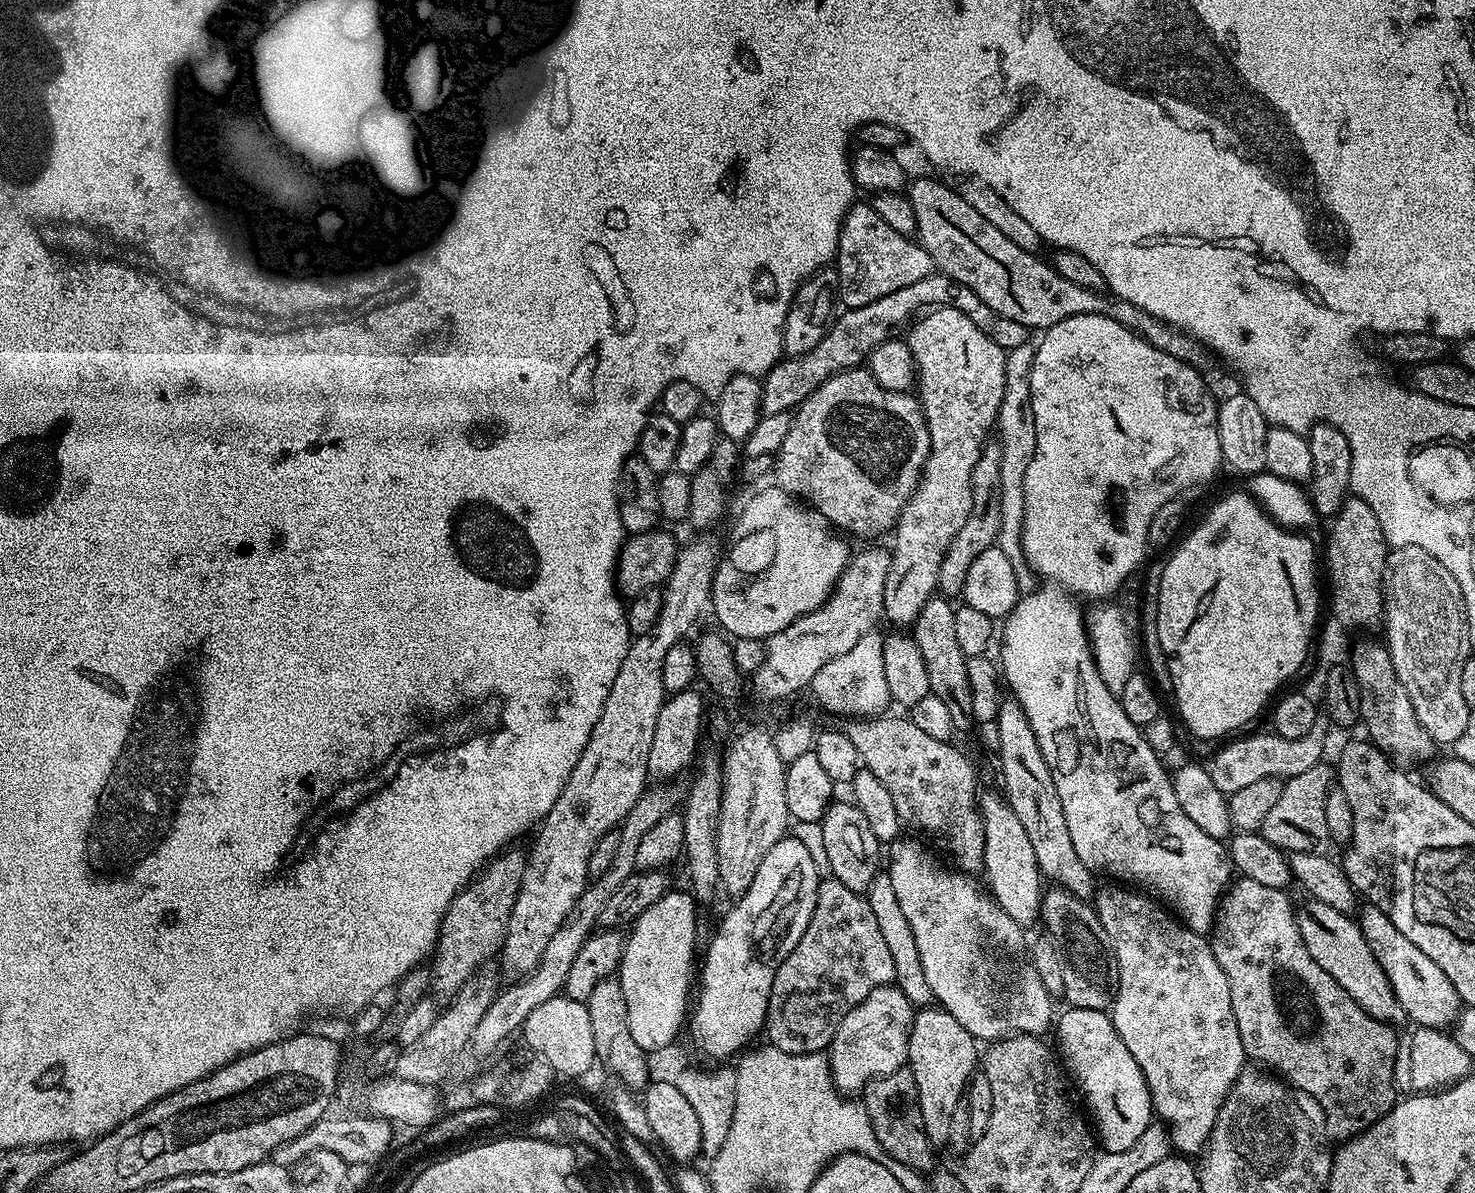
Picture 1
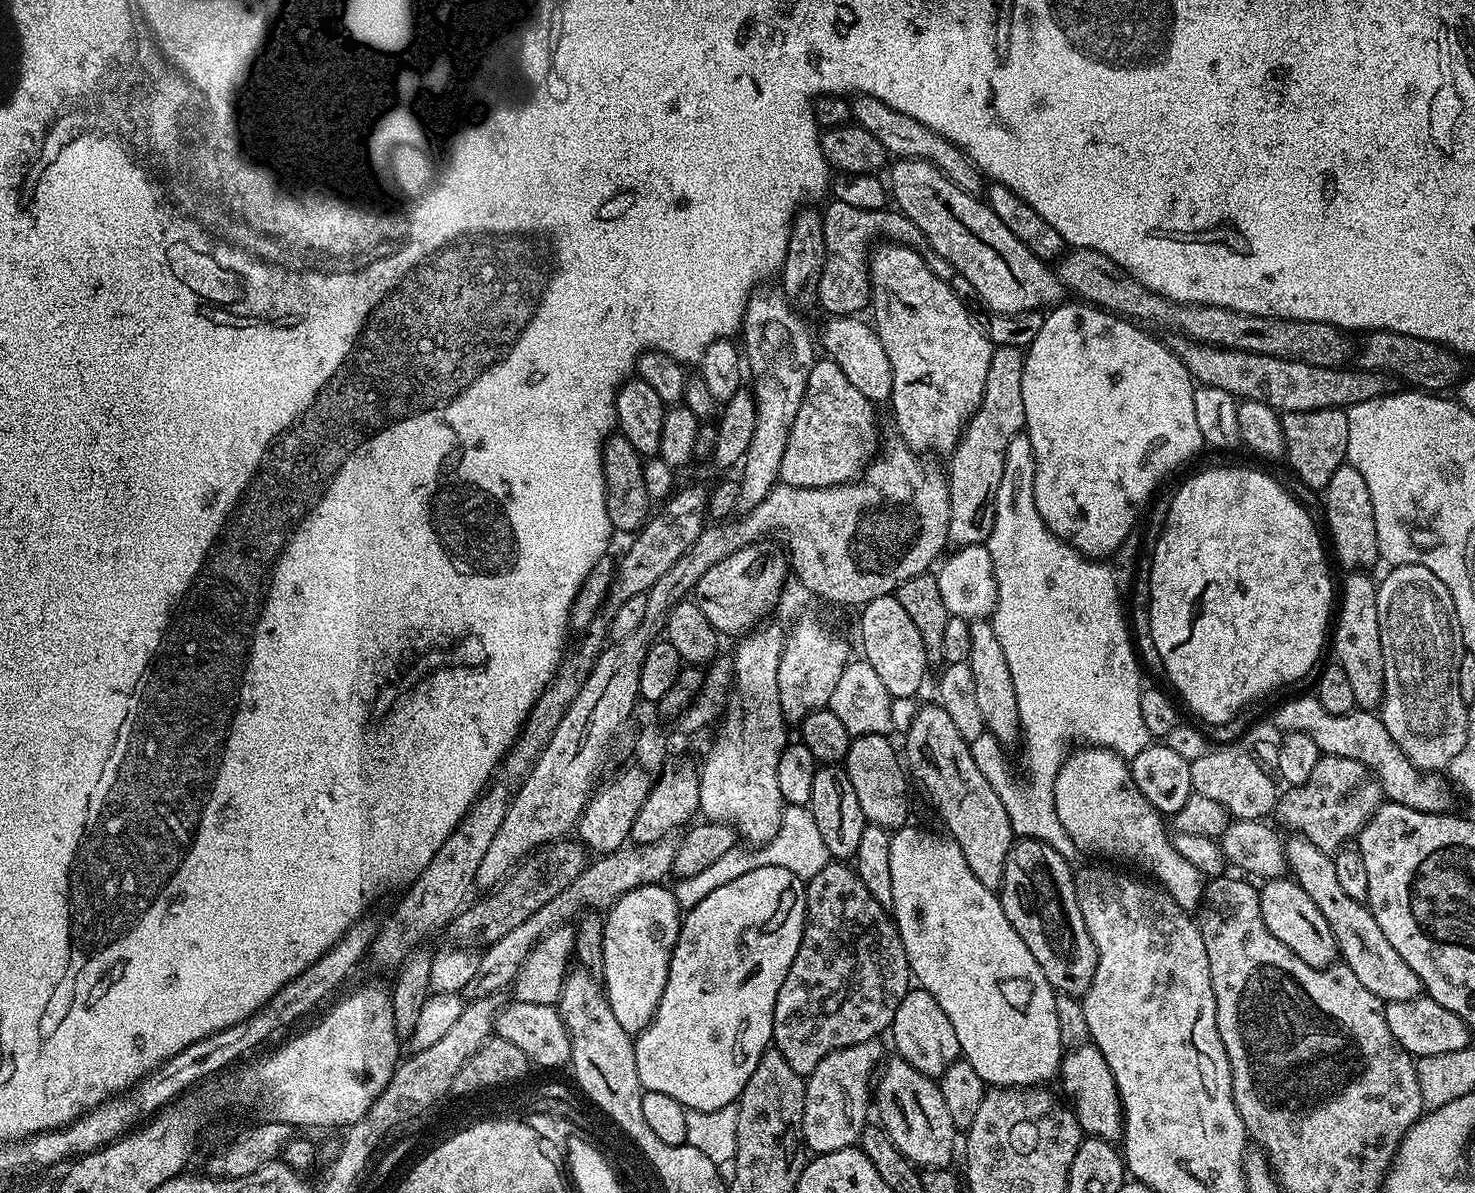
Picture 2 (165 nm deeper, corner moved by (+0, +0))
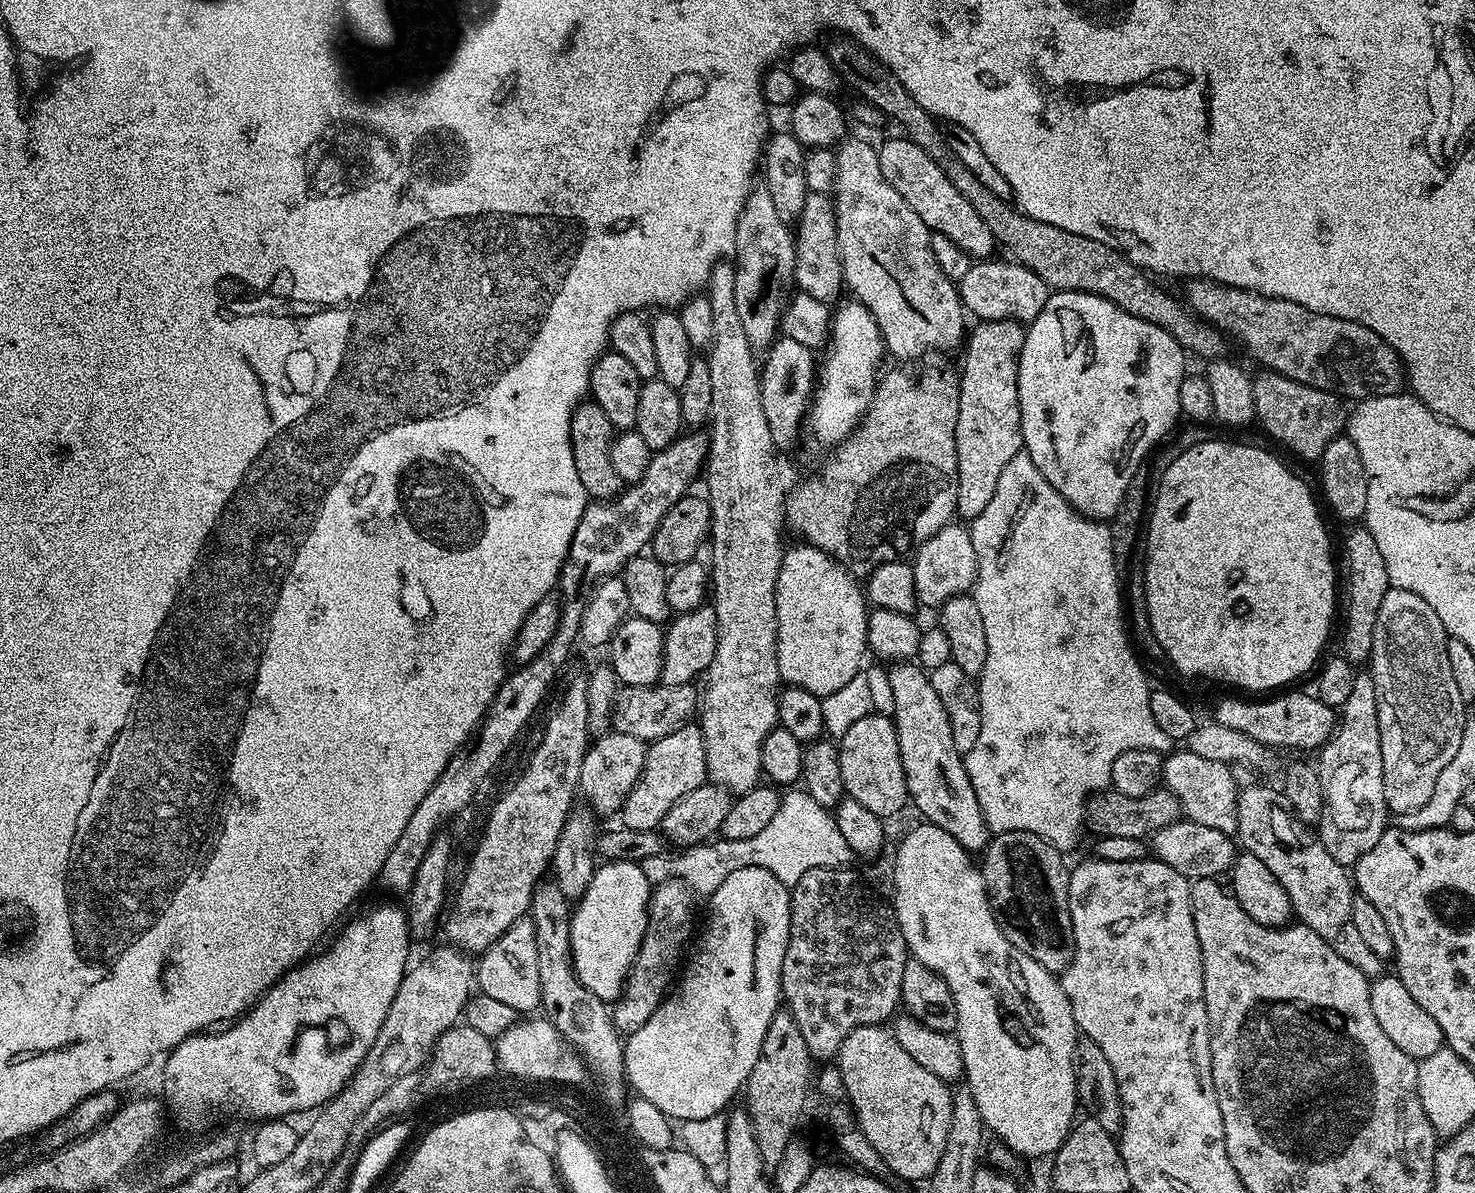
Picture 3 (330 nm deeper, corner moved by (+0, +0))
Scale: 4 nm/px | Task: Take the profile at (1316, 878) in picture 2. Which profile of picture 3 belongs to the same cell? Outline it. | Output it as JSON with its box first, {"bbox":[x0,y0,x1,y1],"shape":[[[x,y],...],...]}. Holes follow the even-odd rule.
{"bbox":[1235,784,1386,978],"shape":[[[1256,784],[1253,788],[1248,788],[1245,792],[1243,789],[1239,793],[1236,799],[1236,809],[1238,810],[1238,826],[1235,835],[1238,837],[1243,851],[1258,858],[1258,862],[1263,862],[1266,870],[1270,870],[1270,874],[1274,874],[1274,878],[1278,878],[1282,890],[1286,890],[1286,894],[1290,898],[1295,919],[1299,923],[1305,924],[1310,930],[1314,930],[1314,934],[1318,934],[1318,938],[1322,938],[1322,942],[1326,942],[1326,946],[1330,946],[1330,950],[1334,950],[1334,954],[1342,954],[1342,958],[1346,958],[1346,962],[1350,962],[1350,966],[1362,970],[1364,976],[1375,978],[1381,975],[1386,968],[1385,961],[1380,960],[1378,954],[1374,954],[1374,950],[1370,950],[1370,946],[1366,946],[1366,942],[1358,934],[1357,927],[1354,926],[1352,917],[1354,880],[1349,869],[1345,865],[1334,862],[1334,858],[1330,858],[1330,854],[1326,854],[1326,850],[1315,835],[1308,836],[1309,825],[1303,824],[1300,817],[1293,812],[1283,791],[1279,787],[1267,788],[1264,784]]]}

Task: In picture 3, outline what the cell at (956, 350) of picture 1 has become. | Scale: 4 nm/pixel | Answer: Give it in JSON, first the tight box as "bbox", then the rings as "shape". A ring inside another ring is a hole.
{"bbox":[835,138,966,360],"shape":[[[848,138],[835,149],[836,187],[836,247],[840,250],[840,265],[844,271],[847,291],[853,292],[855,299],[865,304],[872,312],[874,322],[884,339],[887,355],[900,360],[916,360],[935,348],[961,347],[966,336],[964,316],[966,309],[960,301],[957,285],[938,266],[932,249],[932,233],[926,222],[910,210],[910,202],[886,182],[882,166],[878,166],[878,151],[864,140]]]}

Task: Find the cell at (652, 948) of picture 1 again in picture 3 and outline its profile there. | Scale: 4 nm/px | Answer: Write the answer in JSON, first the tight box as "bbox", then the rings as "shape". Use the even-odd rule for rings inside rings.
{"bbox":[570,862,653,1002],"shape":[[[604,862],[592,875],[586,894],[580,898],[570,916],[570,940],[576,976],[582,986],[590,990],[590,994],[598,994],[598,998],[606,1002],[619,1000],[648,929],[653,891],[653,885],[646,880],[641,865],[634,862]]]}

